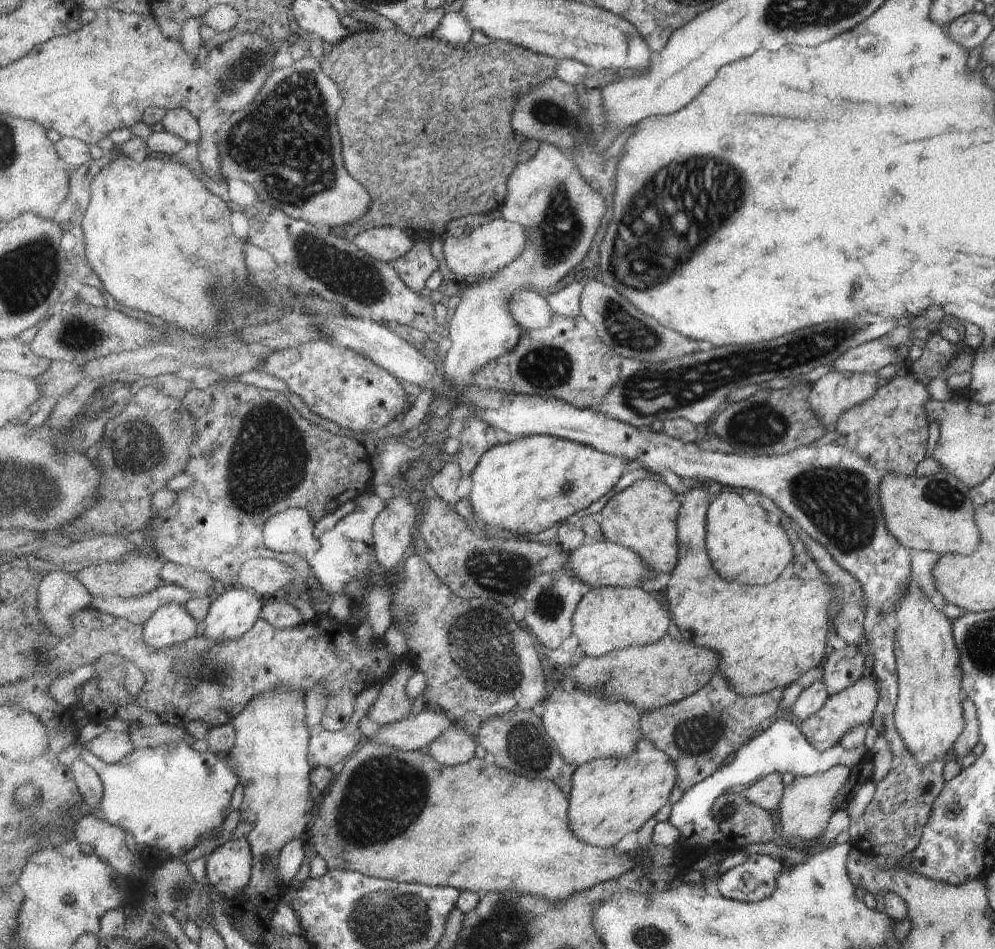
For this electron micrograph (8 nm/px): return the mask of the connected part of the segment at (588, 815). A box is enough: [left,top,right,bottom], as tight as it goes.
[570,737,679,849]

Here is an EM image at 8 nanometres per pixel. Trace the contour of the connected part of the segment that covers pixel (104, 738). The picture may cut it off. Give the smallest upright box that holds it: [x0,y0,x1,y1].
[87,732,137,764]

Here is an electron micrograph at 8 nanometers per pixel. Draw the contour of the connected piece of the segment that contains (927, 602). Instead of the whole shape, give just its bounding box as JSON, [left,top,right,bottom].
[892,578,965,765]

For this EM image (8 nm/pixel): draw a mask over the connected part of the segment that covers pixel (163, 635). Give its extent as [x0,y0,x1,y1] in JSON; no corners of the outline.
[144,603,203,649]

